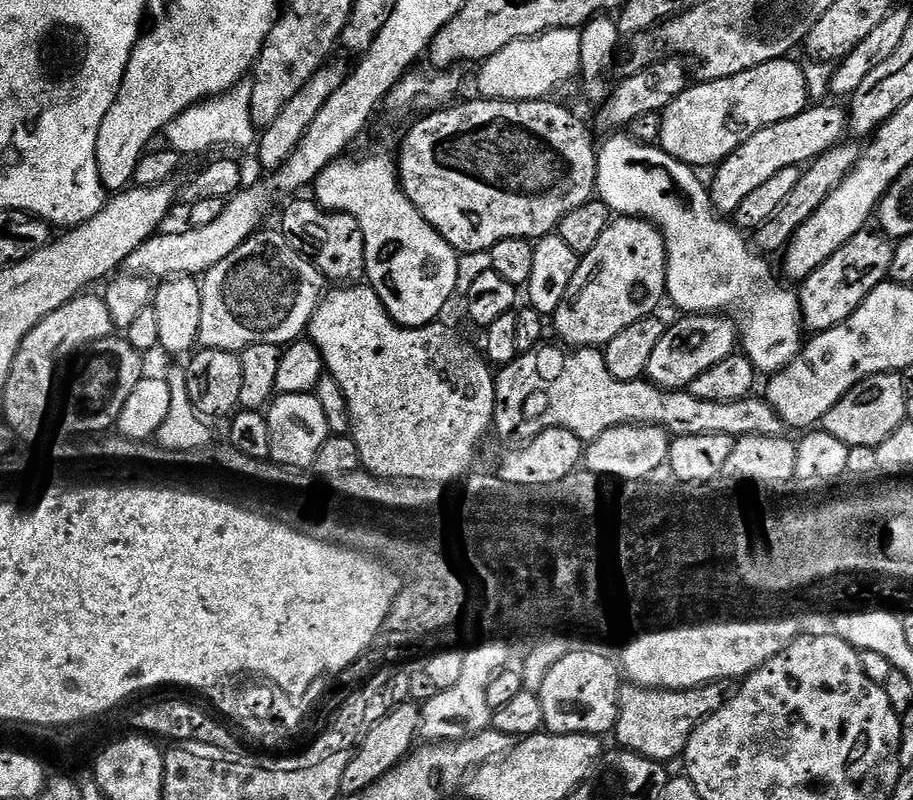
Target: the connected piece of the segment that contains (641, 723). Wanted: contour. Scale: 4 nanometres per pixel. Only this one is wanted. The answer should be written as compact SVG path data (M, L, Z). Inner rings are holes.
M727 683L703 684L697 688L639 688L628 686L620 694L620 713L614 737L621 749L636 752L651 760L669 762L683 757L684 747L692 731L710 714L714 714L728 701L730 688Z

